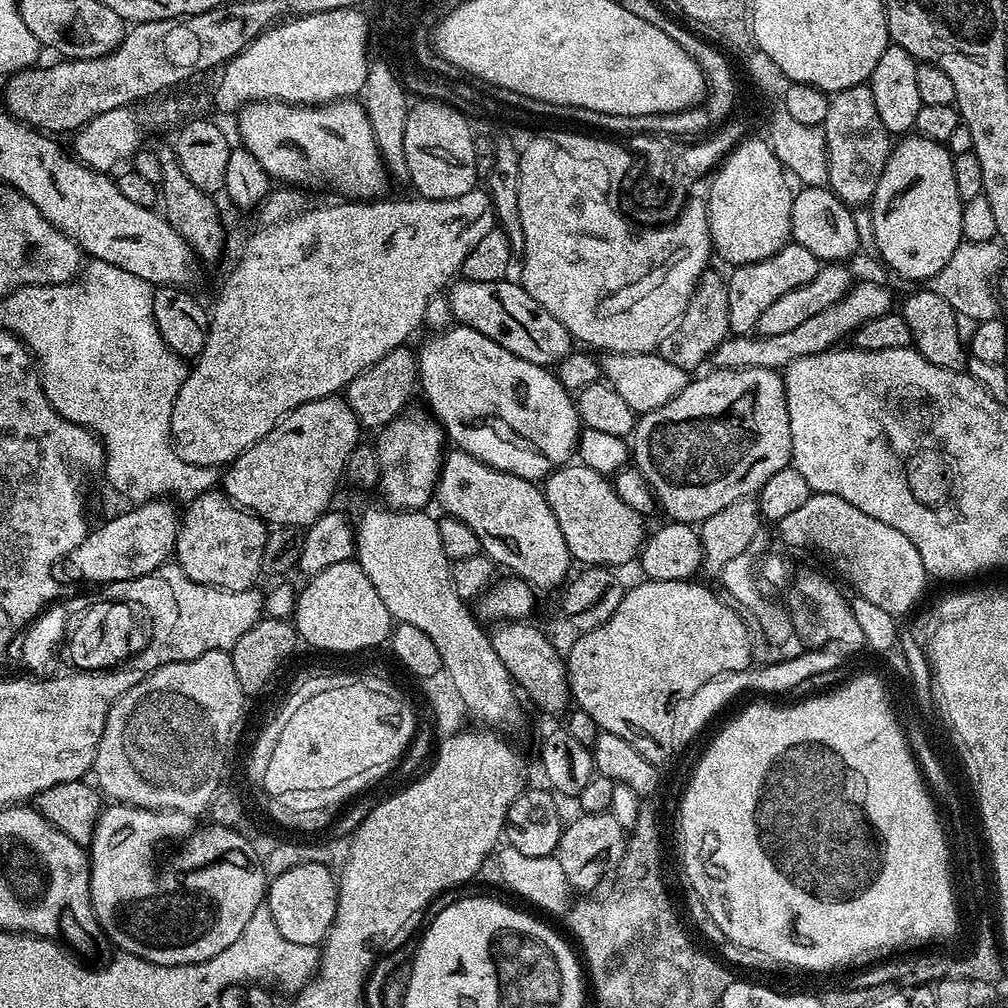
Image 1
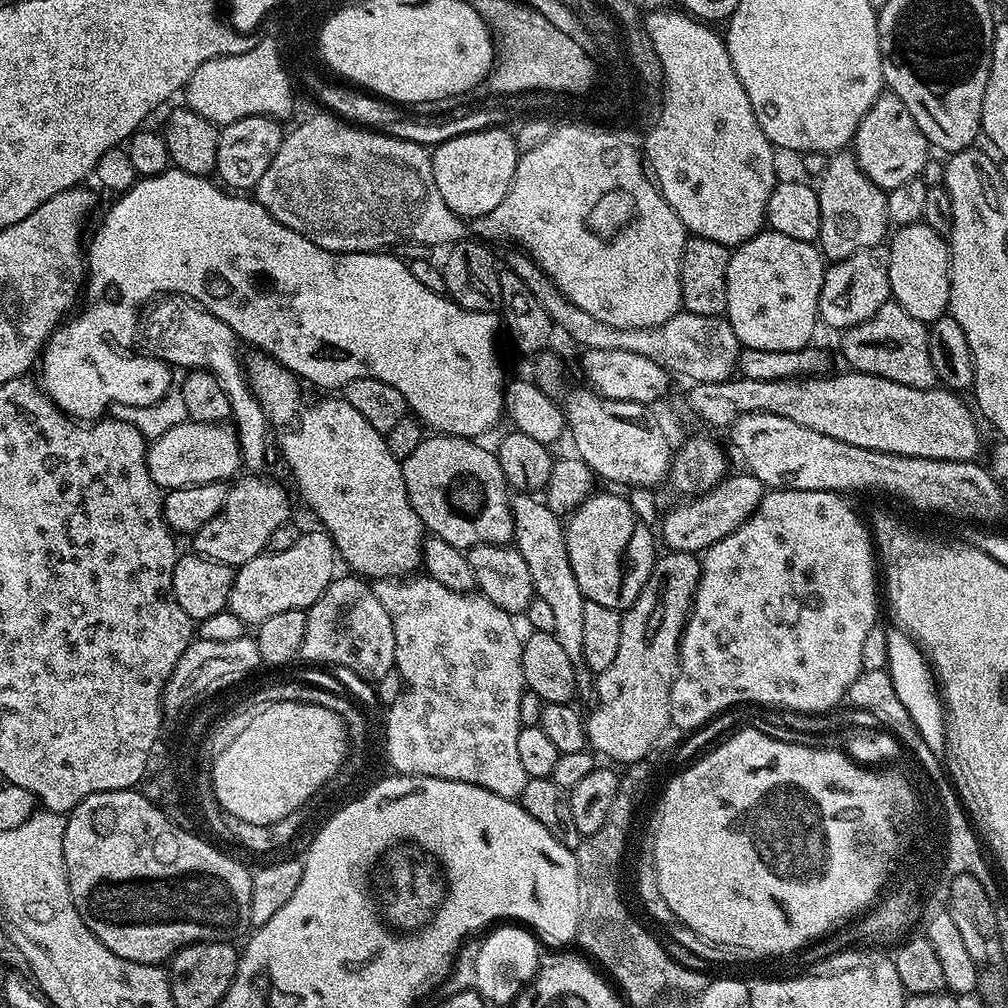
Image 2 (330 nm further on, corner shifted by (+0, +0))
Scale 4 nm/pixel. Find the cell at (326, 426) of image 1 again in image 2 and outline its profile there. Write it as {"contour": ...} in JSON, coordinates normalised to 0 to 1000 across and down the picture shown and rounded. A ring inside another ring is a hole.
{"contour":[[[246,470],[243,476],[237,476],[227,483],[220,506],[189,533],[193,551],[227,562],[243,560],[265,545],[268,530],[276,522],[287,519],[286,488],[280,481],[261,476],[258,470]]]}

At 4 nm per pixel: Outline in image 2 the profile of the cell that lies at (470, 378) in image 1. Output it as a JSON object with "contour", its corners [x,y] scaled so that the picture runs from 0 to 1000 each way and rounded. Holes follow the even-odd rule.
{"contour":[[[168,165],[159,175],[144,175],[136,178],[132,187],[118,191],[112,197],[115,199],[104,208],[99,223],[92,230],[90,227],[89,237],[85,242],[85,277],[81,283],[79,311],[77,311],[77,306],[74,313],[64,316],[60,324],[53,329],[38,358],[38,369],[40,365],[38,380],[40,384],[65,412],[80,419],[90,419],[100,416],[106,410],[103,408],[110,401],[124,405],[144,405],[150,401],[155,401],[161,394],[167,392],[172,384],[169,374],[158,373],[155,369],[139,369],[139,365],[135,361],[128,363],[127,370],[124,373],[118,373],[115,370],[115,365],[119,365],[122,361],[127,361],[131,357],[130,351],[123,348],[126,347],[131,332],[134,329],[136,332],[137,314],[140,313],[141,307],[160,292],[170,292],[172,294],[188,294],[195,302],[199,302],[204,308],[208,308],[208,312],[220,315],[220,319],[224,319],[224,323],[228,323],[228,327],[232,327],[235,334],[243,342],[251,341],[249,343],[251,346],[260,348],[265,353],[271,353],[281,365],[288,367],[299,378],[305,379],[307,377],[308,380],[314,381],[317,385],[340,386],[343,380],[343,372],[341,373],[342,361],[345,364],[346,370],[344,372],[346,374],[366,373],[367,375],[375,375],[379,379],[387,379],[387,383],[391,383],[391,387],[395,387],[395,391],[399,391],[399,395],[406,403],[408,412],[412,413],[418,421],[428,426],[430,430],[441,433],[476,435],[479,429],[486,428],[495,419],[496,413],[498,417],[501,412],[500,386],[502,384],[502,372],[500,373],[500,361],[496,358],[496,345],[492,342],[492,332],[495,329],[497,332],[498,329],[498,317],[492,310],[467,310],[456,305],[451,298],[443,293],[437,293],[432,291],[431,288],[424,287],[419,280],[415,280],[415,277],[411,276],[406,263],[396,253],[393,253],[394,255],[385,254],[389,252],[381,248],[371,250],[328,250],[323,248],[319,244],[308,240],[308,236],[296,232],[296,228],[288,228],[288,224],[273,218],[249,193],[235,192],[233,189],[223,188],[217,182],[214,182],[215,184],[209,183],[210,181],[207,176],[185,173],[179,167]]]}

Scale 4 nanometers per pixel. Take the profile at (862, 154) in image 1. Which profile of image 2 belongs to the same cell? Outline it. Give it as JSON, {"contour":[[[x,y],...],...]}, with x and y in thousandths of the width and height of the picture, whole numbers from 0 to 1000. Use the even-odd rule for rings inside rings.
{"contour":[[[844,150],[828,152],[812,179],[812,204],[815,208],[812,242],[818,255],[825,260],[838,258],[848,250],[876,243],[883,230],[880,199],[880,189],[859,177]]]}

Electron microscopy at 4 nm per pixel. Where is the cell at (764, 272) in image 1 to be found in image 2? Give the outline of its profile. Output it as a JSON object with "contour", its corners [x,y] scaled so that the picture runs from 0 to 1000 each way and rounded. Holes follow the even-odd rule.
{"contour":[[[755,228],[739,242],[729,243],[722,255],[720,268],[720,316],[738,345],[748,347],[792,347],[807,340],[806,332],[812,326],[812,296],[815,292],[815,280],[819,255],[805,238],[784,236],[775,230]]]}

